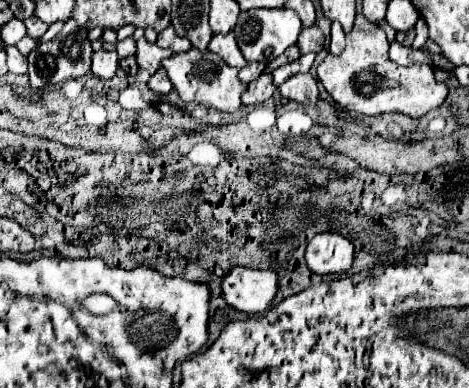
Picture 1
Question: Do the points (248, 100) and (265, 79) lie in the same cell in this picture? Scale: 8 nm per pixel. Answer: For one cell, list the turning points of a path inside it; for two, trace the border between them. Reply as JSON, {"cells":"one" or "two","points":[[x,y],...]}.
{"cells":"one","points":[[258,91]]}

